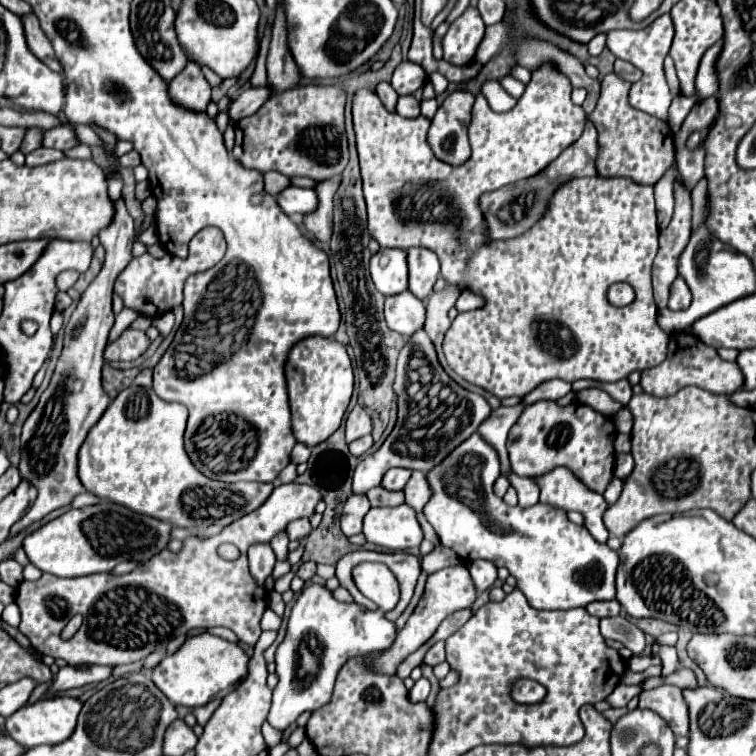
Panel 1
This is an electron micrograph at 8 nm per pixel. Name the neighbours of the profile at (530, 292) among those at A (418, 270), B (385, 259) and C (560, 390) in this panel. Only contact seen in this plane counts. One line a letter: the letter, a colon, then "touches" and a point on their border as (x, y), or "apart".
A: touches (432, 251)
B: touches (395, 248)
C: touches (547, 380)

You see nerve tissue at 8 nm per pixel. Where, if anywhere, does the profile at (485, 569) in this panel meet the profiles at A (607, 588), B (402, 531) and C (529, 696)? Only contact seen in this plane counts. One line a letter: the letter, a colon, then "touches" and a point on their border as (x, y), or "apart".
A: touches (485, 560)
B: apart
C: apart

